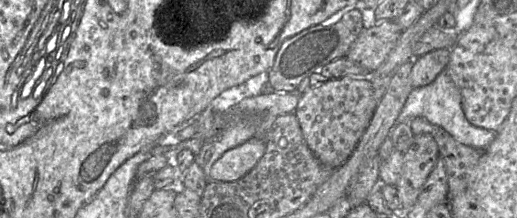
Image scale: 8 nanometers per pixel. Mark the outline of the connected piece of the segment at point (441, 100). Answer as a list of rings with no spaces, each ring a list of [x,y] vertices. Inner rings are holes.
[[[445,69],[432,83],[412,88],[396,123],[409,123],[414,135],[431,134],[434,126],[439,126],[456,141],[478,150],[484,150],[496,137],[496,131],[474,126],[467,120],[462,109],[461,93]]]

